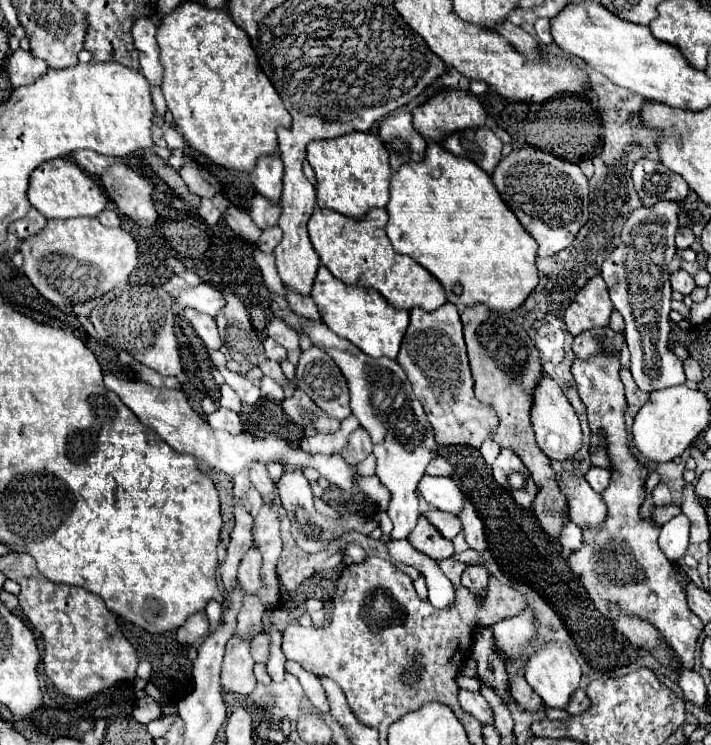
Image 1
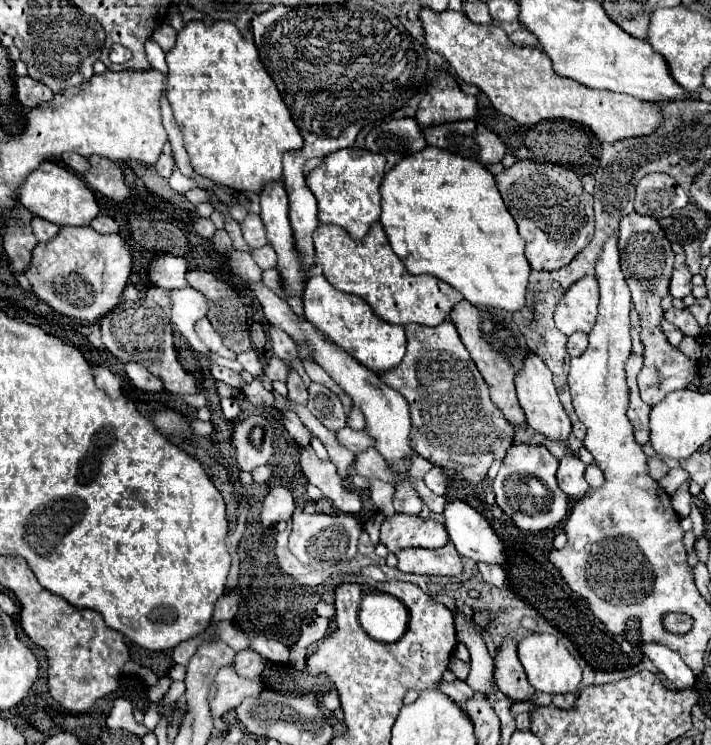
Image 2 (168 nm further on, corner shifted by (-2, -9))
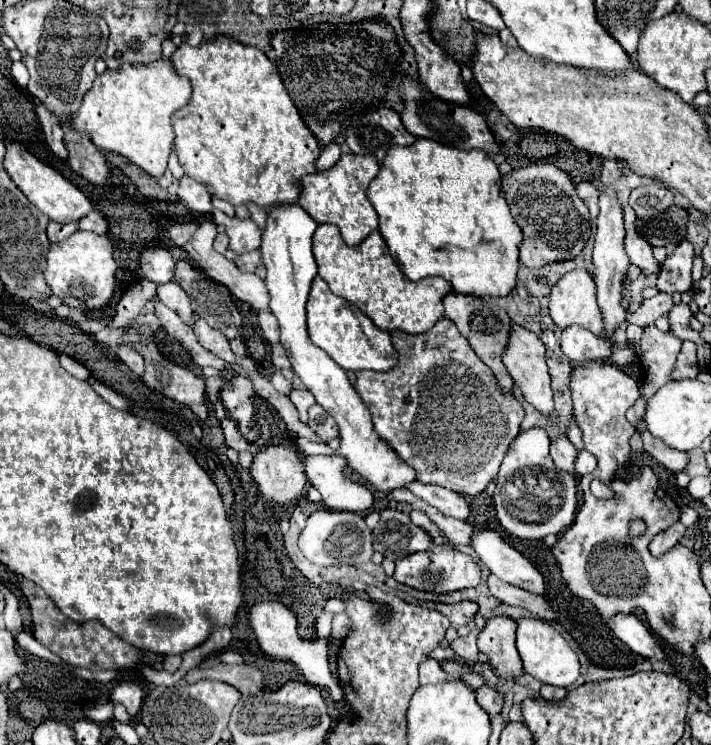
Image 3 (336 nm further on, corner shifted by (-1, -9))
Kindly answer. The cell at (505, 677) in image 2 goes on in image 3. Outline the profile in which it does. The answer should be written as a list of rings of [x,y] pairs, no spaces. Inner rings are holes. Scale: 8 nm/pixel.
[[[488,618],[478,634],[478,650],[488,656],[488,662],[500,680],[522,674],[522,662],[516,650],[516,622],[512,618]]]

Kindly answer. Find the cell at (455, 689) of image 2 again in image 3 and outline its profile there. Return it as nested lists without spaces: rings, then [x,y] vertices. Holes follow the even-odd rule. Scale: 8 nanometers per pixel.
[[[424,660],[418,666],[418,672],[420,672],[420,684],[438,684],[448,680],[436,660]]]

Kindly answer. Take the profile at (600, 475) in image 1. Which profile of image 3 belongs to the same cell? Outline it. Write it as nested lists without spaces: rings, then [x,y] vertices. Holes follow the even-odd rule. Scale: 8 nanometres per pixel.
[[[578,450],[578,454],[576,454],[576,474],[586,476],[594,468],[596,468],[596,458],[592,458],[592,454],[588,450]]]

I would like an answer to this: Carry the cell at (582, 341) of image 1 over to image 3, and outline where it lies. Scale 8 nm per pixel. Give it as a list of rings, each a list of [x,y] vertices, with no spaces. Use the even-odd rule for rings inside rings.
[[[568,326],[562,330],[562,352],[570,358],[570,362],[580,362],[608,358],[612,354],[612,346],[580,326]]]

